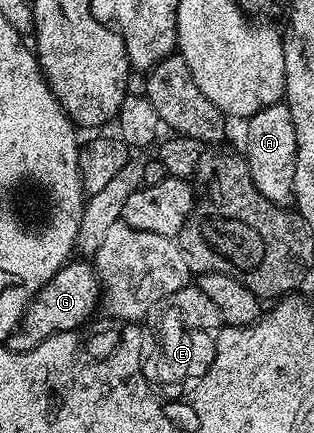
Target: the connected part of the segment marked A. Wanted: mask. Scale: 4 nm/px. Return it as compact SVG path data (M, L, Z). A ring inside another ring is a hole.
M278 103L271 107L263 107L253 117L248 118L245 129L245 149L243 156L247 167L251 171L251 179L255 179L255 185L259 195L263 199L271 199L271 203L286 207L294 204L293 188L295 187L295 159L297 158L297 140L295 139L295 123L291 123L291 111L288 105Z

